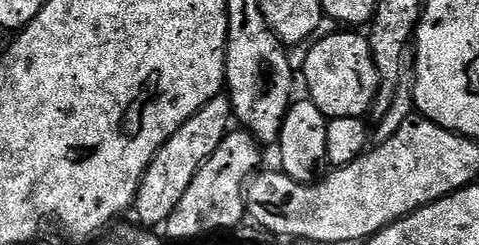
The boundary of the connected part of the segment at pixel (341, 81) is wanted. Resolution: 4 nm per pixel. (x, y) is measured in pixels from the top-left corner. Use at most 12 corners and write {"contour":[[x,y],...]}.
{"contour":[[362,32],[319,37],[309,97],[327,119],[366,118],[382,78]]}

